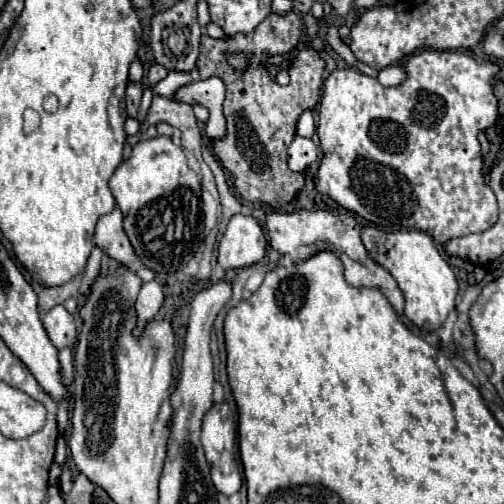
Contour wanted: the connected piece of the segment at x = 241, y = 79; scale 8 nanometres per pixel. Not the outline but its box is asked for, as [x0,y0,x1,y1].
[197,31,325,205]

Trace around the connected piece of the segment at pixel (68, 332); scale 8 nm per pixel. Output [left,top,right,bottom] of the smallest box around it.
[41,305,77,349]

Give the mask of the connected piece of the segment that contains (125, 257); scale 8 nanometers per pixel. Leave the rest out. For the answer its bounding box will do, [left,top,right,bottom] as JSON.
[93,209,137,263]

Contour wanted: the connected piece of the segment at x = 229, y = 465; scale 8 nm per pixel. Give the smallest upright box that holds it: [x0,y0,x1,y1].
[201,403,243,497]

